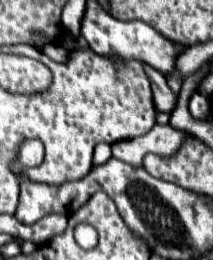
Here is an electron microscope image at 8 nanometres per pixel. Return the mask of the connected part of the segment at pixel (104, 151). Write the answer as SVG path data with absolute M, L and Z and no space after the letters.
M97 144L93 164L105 164L111 158L111 146L109 144Z

